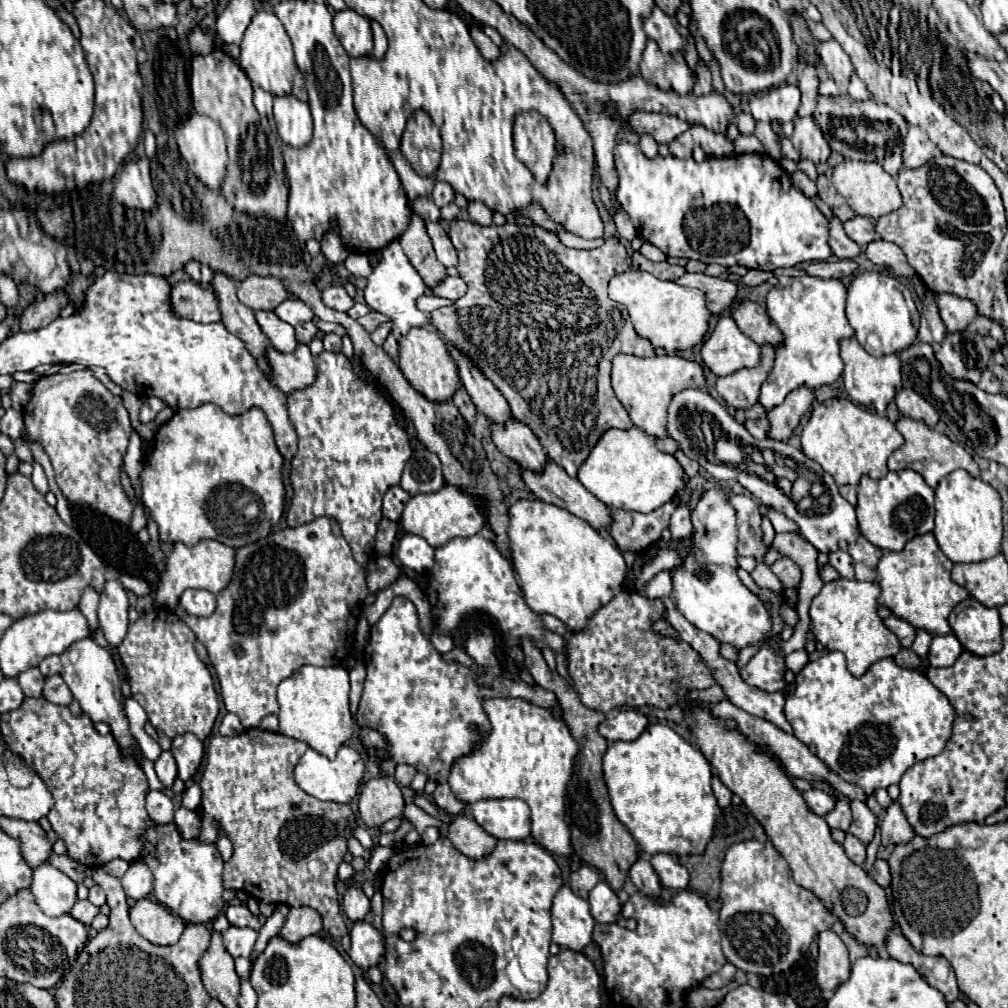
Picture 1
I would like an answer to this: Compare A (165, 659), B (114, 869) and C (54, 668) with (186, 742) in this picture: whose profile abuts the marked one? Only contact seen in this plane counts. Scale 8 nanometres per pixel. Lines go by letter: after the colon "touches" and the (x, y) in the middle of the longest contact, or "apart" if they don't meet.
A: touches (189, 732)
B: apart
C: apart

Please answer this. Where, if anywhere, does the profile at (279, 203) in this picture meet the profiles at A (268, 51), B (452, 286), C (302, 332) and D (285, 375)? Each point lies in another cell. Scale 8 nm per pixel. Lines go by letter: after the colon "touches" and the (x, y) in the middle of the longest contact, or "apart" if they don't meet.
A: touches (245, 73)
B: apart
C: apart
D: apart

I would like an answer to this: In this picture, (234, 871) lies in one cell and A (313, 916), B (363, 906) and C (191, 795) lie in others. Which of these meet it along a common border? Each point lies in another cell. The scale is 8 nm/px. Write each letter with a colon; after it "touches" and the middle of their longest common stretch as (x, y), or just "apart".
A: touches (315, 910)
B: touches (343, 913)
C: touches (201, 795)

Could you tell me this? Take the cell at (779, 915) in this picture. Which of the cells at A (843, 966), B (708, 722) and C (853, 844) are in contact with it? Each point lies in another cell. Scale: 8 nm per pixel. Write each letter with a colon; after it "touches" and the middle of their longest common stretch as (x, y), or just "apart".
A: touches (824, 930)
B: touches (796, 882)
C: apart

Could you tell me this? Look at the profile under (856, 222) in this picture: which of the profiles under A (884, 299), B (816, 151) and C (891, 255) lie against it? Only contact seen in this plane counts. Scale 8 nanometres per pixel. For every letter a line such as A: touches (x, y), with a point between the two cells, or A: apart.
A: apart
B: apart
C: touches (869, 241)

